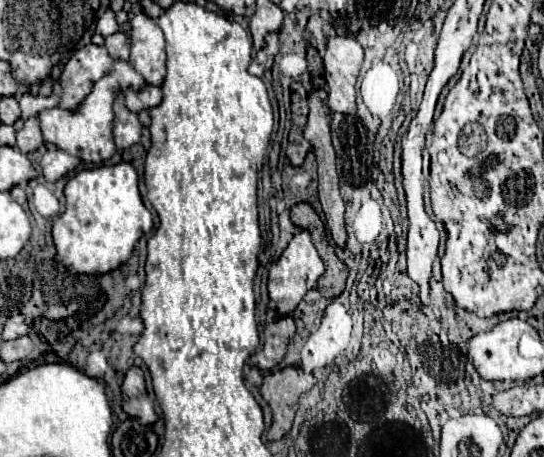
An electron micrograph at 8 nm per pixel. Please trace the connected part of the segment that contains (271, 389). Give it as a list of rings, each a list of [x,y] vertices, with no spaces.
[[[284,367],[274,369],[264,377],[260,387],[260,395],[272,409],[272,427],[268,431],[268,439],[282,439],[294,421],[294,413],[298,407],[298,397],[312,389],[316,379],[312,375],[304,375],[300,367]]]

